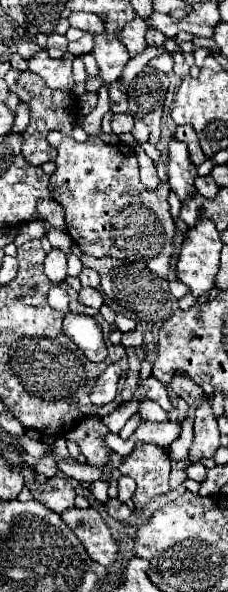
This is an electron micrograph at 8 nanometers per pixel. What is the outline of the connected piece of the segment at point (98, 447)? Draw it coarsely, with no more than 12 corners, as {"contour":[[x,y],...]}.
{"contour":[[87,417],[65,437],[79,445],[89,465],[107,465],[109,429]]}

